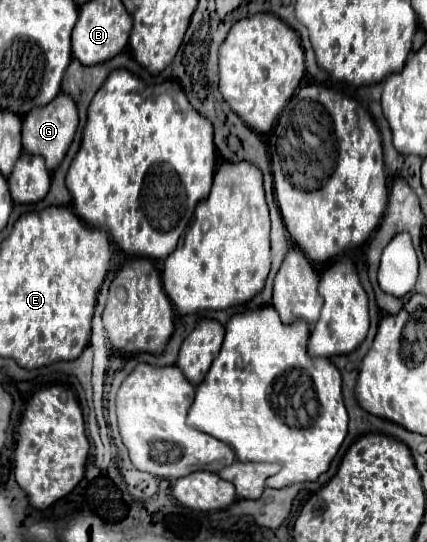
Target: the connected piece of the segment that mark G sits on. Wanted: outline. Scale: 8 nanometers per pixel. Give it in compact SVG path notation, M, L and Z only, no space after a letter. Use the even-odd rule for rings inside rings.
M58 95L54 97L46 107L34 107L34 111L30 111L24 121L22 121L22 145L24 151L30 151L32 155L42 155L46 161L48 171L54 171L60 161L64 159L74 133L78 129L78 109L74 99L70 99L70 95Z

